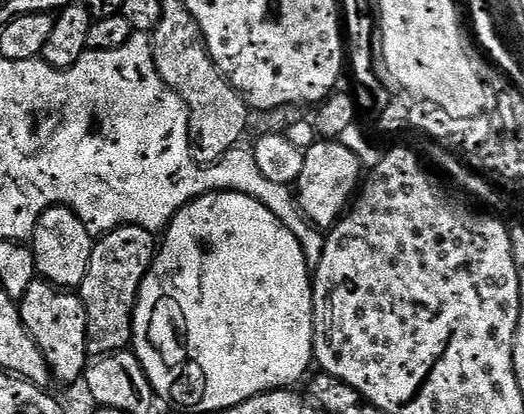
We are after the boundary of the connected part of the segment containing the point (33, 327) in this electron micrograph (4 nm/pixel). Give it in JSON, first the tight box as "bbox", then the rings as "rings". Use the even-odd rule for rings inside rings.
{"bbox":[17,277,89,383],"rings":[[[36,277],[33,285],[25,293],[25,297],[17,300],[19,316],[29,333],[29,337],[35,339],[35,344],[41,349],[45,361],[49,365],[52,376],[63,383],[75,383],[84,378],[89,366],[89,356],[87,353],[87,314],[83,300],[79,298],[74,290],[54,287],[42,277]]]}

